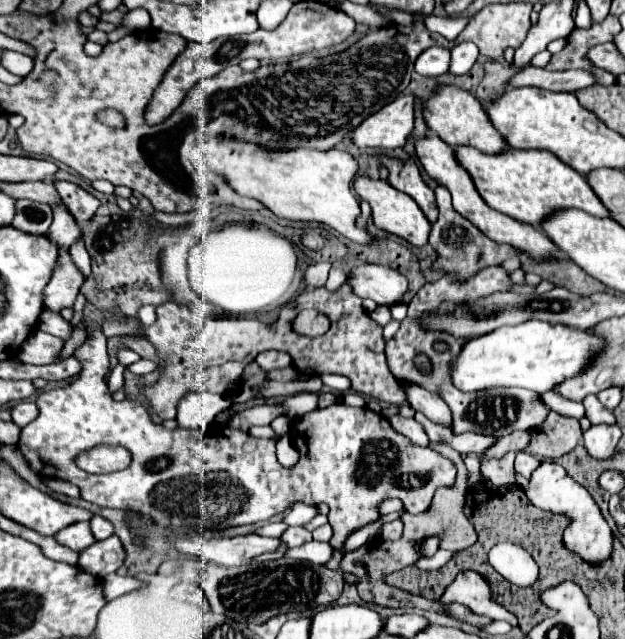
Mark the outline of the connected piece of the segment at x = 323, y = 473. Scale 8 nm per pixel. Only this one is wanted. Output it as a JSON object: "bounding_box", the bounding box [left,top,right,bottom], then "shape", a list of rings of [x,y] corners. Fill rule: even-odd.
{"bounding_box":[18,328,456,570],"shape":[[[96,328],[74,350],[74,356],[82,362],[80,376],[64,388],[54,388],[38,396],[36,404],[40,408],[40,416],[22,428],[18,448],[36,474],[40,470],[44,478],[68,480],[80,488],[84,500],[104,506],[104,508],[134,510],[134,512],[150,516],[162,526],[170,526],[174,518],[174,528],[180,528],[180,524],[202,526],[206,522],[206,512],[210,508],[210,530],[222,530],[230,526],[270,520],[274,514],[284,512],[296,500],[304,504],[312,504],[312,506],[326,502],[329,506],[329,524],[334,530],[334,536],[330,540],[334,554],[330,562],[326,562],[326,566],[330,570],[338,570],[340,560],[344,556],[342,548],[344,548],[346,538],[352,532],[360,530],[362,526],[376,522],[378,502],[386,498],[400,498],[404,502],[404,508],[410,514],[422,514],[424,510],[430,508],[436,488],[452,486],[456,478],[456,466],[452,460],[444,458],[432,448],[410,444],[410,440],[396,434],[388,426],[388,420],[382,414],[376,414],[366,406],[352,408],[342,402],[320,410],[320,434],[316,434],[318,448],[314,448],[314,438],[312,434],[308,434],[308,430],[304,432],[304,436],[296,440],[298,442],[296,446],[300,448],[300,462],[292,470],[280,466],[276,457],[274,440],[254,438],[248,432],[234,430],[230,426],[222,426],[220,430],[208,436],[206,434],[196,436],[194,432],[184,430],[184,428],[164,430],[164,450],[154,450],[154,422],[150,414],[146,412],[146,408],[132,400],[114,402],[112,396],[108,394],[106,378],[110,370],[110,360],[106,352],[106,336],[102,334],[102,330]],[[154,478],[160,478],[160,484],[152,484]]]}

